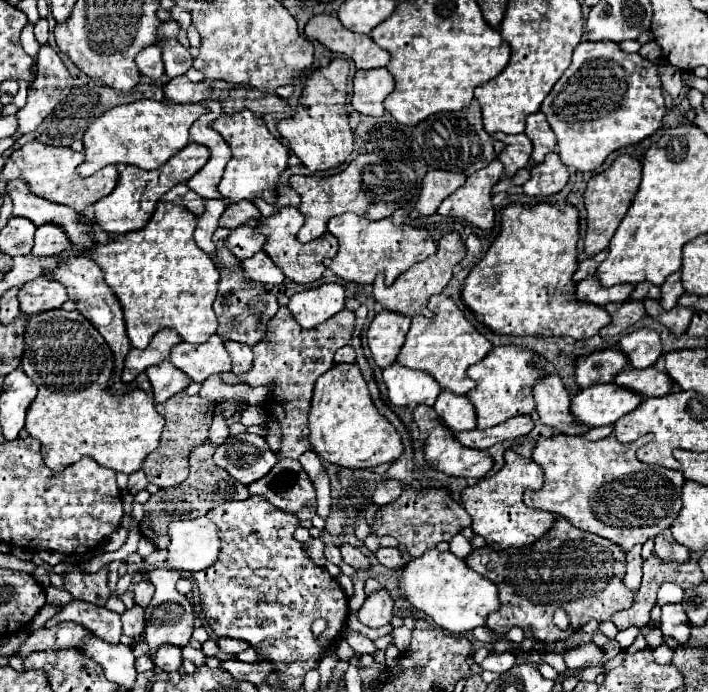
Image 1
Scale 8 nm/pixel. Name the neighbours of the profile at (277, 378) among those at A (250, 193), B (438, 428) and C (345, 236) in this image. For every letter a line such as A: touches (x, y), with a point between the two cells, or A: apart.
A: apart
B: apart
C: apart

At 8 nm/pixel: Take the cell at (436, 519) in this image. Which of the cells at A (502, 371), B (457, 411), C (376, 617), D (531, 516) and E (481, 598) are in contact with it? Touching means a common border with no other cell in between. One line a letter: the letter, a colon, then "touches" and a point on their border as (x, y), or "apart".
A: apart
B: apart
C: apart
D: touches (467, 512)
E: touches (425, 551)

